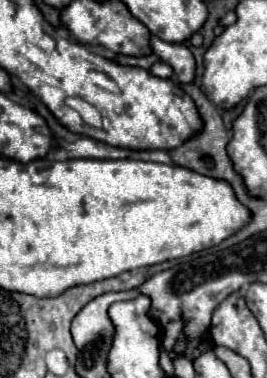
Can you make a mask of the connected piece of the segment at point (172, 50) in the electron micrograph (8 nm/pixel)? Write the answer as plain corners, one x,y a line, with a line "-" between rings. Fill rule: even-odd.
151,35
149,45
151,45
155,55
159,55
163,61
169,61
177,81
193,83
193,79
195,79
195,59
185,45
169,45
155,35

